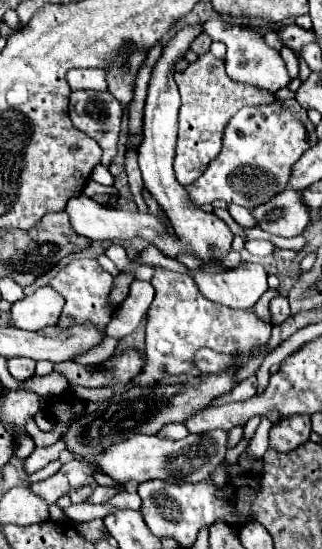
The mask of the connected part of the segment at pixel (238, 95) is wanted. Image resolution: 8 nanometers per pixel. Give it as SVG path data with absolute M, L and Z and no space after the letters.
M213 53L199 55L199 59L191 63L185 71L175 73L175 83L181 93L181 109L173 167L177 181L181 185L191 185L199 175L203 175L209 161L219 155L223 145L223 131L229 119L245 105L267 105L275 97L265 89L229 79L229 75L225 73L225 61L217 59Z

